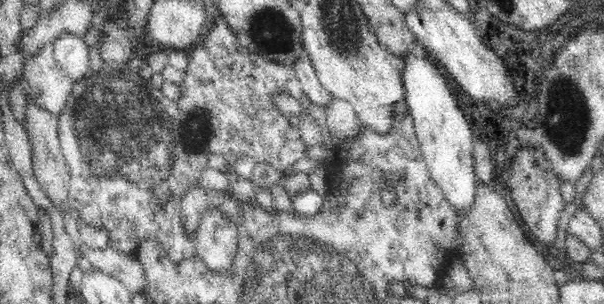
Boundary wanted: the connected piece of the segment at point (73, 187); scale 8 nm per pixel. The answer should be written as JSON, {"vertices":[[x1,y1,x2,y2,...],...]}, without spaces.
{"vertices":[[224,18,214,21,213,27,208,29,203,37,204,41,202,45,197,46,193,51,188,54,188,65,184,72,181,85,181,96,179,99,169,99,166,97,161,88,153,86,151,80,144,79,139,75,139,71,133,71,129,67,123,70,105,69,99,73,92,73,85,76,83,79,72,83,72,88,67,98,64,108,58,114,58,138,60,141,60,148,64,155,64,159,69,166,71,173,70,178,70,191,69,197,69,210,74,214,76,219,85,223,87,227,93,227,97,230,103,230,107,232,109,236,109,247,114,251,117,251,123,256,135,257,138,254,140,246,145,241,157,242,161,245,161,250,165,253,166,257,178,265,181,261,191,259,195,256,204,260,204,264,209,266,217,272,225,271,229,269,233,259,235,258,238,249,238,233,237,228,229,222,229,220,223,218,219,212,210,212,203,217,195,231,195,237,191,237,186,232,184,225,181,223,181,203,183,203,183,195,186,195,190,189,197,188,201,177,203,177,203,171,207,169,209,158,213,155,223,156,229,163,237,163,241,157,249,157,255,165,257,163,265,163,269,167,273,167,275,171,279,173,291,173,291,169,295,167,297,161,301,159,309,158,307,145,301,137,300,128,292,127,289,123,289,119,285,117,285,114,279,110,277,106,277,96,281,91,285,91,285,83,287,83,287,71,288,69,282,65,277,65,269,61,266,57,261,57,255,53,251,53,248,49,245,49,242,45,239,45,236,33,229,28,229,24]]}

